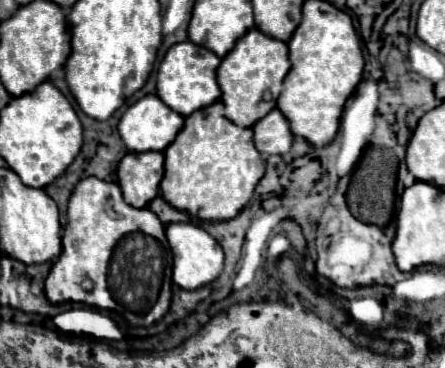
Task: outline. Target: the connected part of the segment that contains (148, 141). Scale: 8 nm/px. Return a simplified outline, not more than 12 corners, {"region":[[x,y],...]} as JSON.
{"region":[[157,95],[123,113],[117,129],[129,151],[165,151],[183,117]]}

